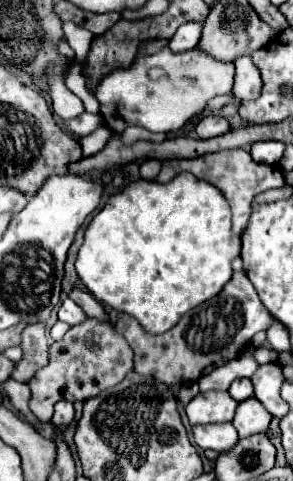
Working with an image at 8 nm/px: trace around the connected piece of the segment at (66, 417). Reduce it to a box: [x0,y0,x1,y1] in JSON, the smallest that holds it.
[51,400,75,426]

